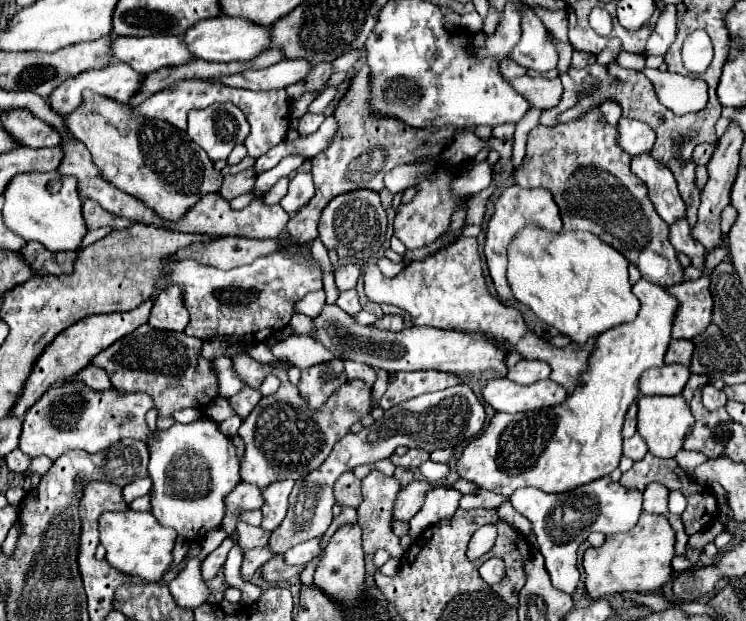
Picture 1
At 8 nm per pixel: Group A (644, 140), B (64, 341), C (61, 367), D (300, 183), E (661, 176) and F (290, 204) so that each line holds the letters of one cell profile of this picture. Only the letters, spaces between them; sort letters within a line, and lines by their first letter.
A
B C
D F
E

